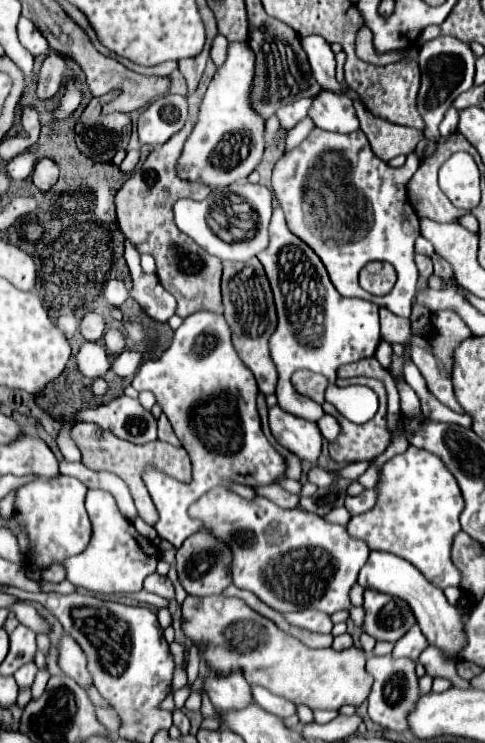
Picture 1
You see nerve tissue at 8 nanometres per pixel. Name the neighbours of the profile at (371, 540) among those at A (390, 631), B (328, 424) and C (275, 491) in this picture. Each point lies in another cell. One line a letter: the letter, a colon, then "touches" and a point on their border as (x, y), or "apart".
A: apart
B: apart
C: apart

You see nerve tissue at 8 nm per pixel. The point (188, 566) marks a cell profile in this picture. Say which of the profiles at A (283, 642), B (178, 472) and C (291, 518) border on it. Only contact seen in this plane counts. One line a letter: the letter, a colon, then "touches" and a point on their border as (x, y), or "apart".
A: touches (205, 595)
B: apart
C: touches (227, 546)

